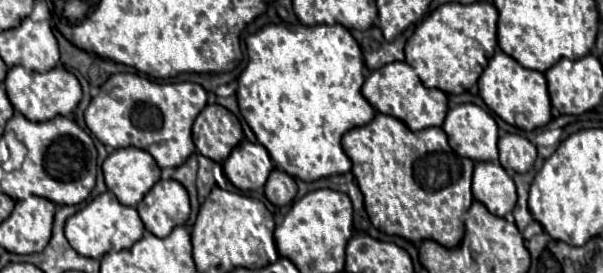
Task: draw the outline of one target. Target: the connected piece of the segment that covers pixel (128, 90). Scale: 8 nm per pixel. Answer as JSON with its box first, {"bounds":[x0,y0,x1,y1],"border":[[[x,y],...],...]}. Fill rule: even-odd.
{"bounds":[85,74,207,168],"border":[[[115,74],[99,88],[99,94],[91,100],[89,108],[85,110],[85,124],[87,128],[101,140],[105,146],[111,148],[127,148],[135,146],[149,152],[159,168],[177,168],[185,164],[185,160],[195,152],[195,144],[191,140],[191,126],[197,114],[207,104],[207,92],[195,82],[153,82],[149,78],[141,78],[137,74]]]}

